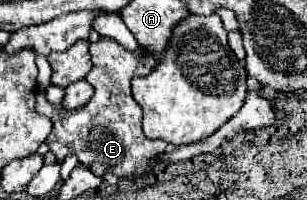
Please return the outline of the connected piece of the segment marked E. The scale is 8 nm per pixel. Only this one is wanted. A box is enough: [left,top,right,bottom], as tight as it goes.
[36,39,166,177]

